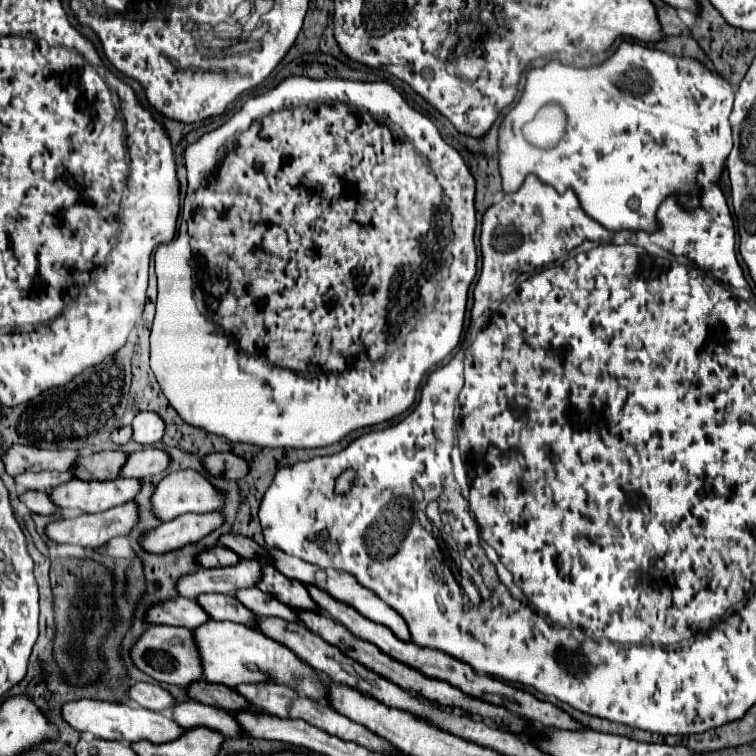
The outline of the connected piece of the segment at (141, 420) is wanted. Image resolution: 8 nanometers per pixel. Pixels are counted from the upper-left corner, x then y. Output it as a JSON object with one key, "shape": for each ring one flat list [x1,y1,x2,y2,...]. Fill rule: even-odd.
{"shape":[[151,411,137,413,131,427,133,427,133,441,139,445,159,443,163,437,163,429,165,429,161,417,157,413,151,413]]}

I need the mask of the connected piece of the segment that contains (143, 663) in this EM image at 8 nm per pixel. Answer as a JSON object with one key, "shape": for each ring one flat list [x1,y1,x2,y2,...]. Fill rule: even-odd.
{"shape":[[169,625,149,627,139,637,139,641,131,647,131,661,141,673,153,677,159,683,171,683,171,685,187,687,189,683,203,679,191,633,183,627,169,627]]}

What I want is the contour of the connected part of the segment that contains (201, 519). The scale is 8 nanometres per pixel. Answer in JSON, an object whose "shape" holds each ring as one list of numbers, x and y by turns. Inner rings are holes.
{"shape":[[219,513,179,515,173,521,161,523,159,527,145,531,139,537,139,545,147,553,167,553,205,537,213,529,221,527,221,523,223,523,223,517]]}

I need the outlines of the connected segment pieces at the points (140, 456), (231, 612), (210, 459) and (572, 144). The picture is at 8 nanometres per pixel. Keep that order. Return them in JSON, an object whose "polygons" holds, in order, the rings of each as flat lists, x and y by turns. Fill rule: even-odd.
{"polygons":[[[143,449,133,453,123,463,119,477,121,479,143,479,161,473,169,465,169,457,161,449]],[[209,593,209,595,199,595,197,601,199,607,215,621,233,621,233,623,243,623,247,627,255,627,255,615,247,611,231,595]],[[211,453,201,459,203,467,211,477,223,477,227,481,237,481,247,475,247,463,233,453]],[[623,41,609,59,605,59,603,63,591,65,591,67,575,67,575,65,563,63,563,61,549,61,543,67,533,67,527,73,527,81,525,81,521,99,503,117,503,121,499,125,499,173,501,173,501,179,503,179,503,191,505,193,513,193,513,191,517,191,523,185,527,175,535,175,535,177,539,177,539,181,555,187,559,193,563,193,565,189,573,189,577,199,579,199,579,203,581,203,581,209,593,221,597,221,599,225,603,225,609,231,615,231,615,233,617,231,645,231,645,233,653,233,653,231,659,229,659,223,655,219,655,211,659,209,659,205,665,199,675,197,681,207,695,209,695,207,699,207,701,183,703,181,719,183,721,173,725,169,725,163,727,163,727,157,729,157,729,153,733,149,731,123,729,123,729,115,731,115,731,109,733,109,733,97,735,97,733,85,725,77,721,77,717,71,709,69,705,63,701,63,697,59,691,59,691,57,675,57,671,53,665,53,665,51,659,51,659,49,649,49,649,47,643,47,639,43,631,43,631,41],[643,79,647,79,647,95,643,95],[549,101,557,101,559,105,563,105,563,109,567,113,567,131,565,131,565,137,563,137,561,145,557,145,551,151,539,151,539,149,527,145,527,141,521,135,521,127,527,121,531,121,537,115,537,111]]]}

